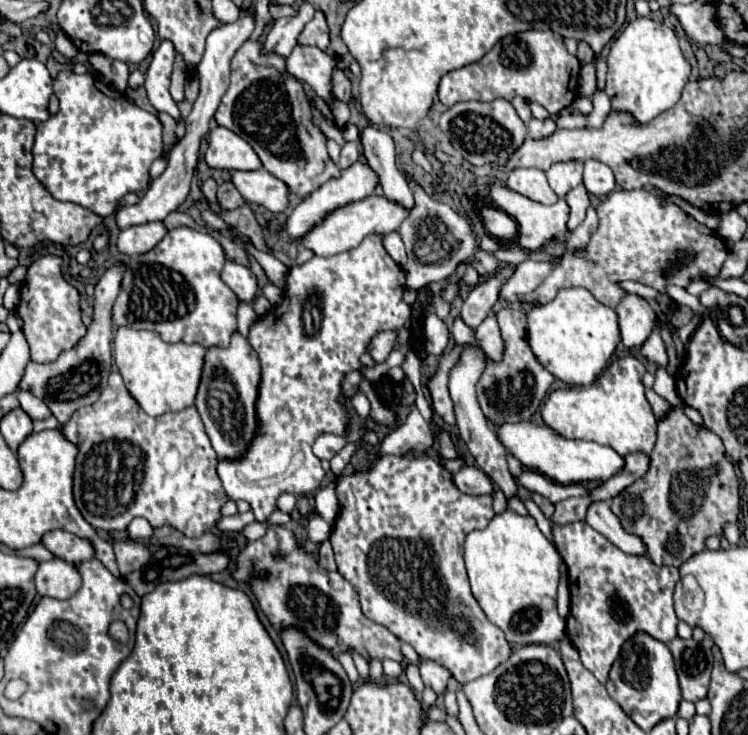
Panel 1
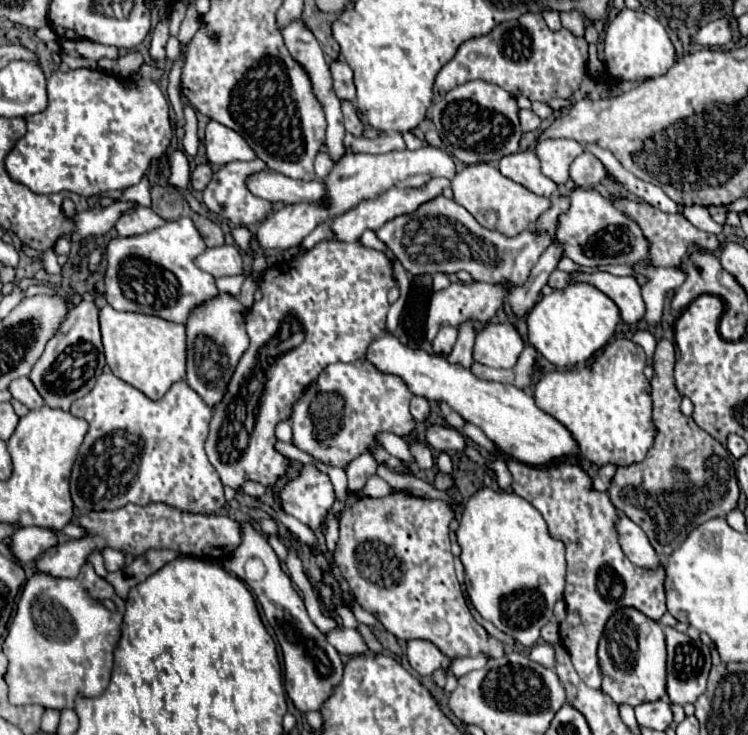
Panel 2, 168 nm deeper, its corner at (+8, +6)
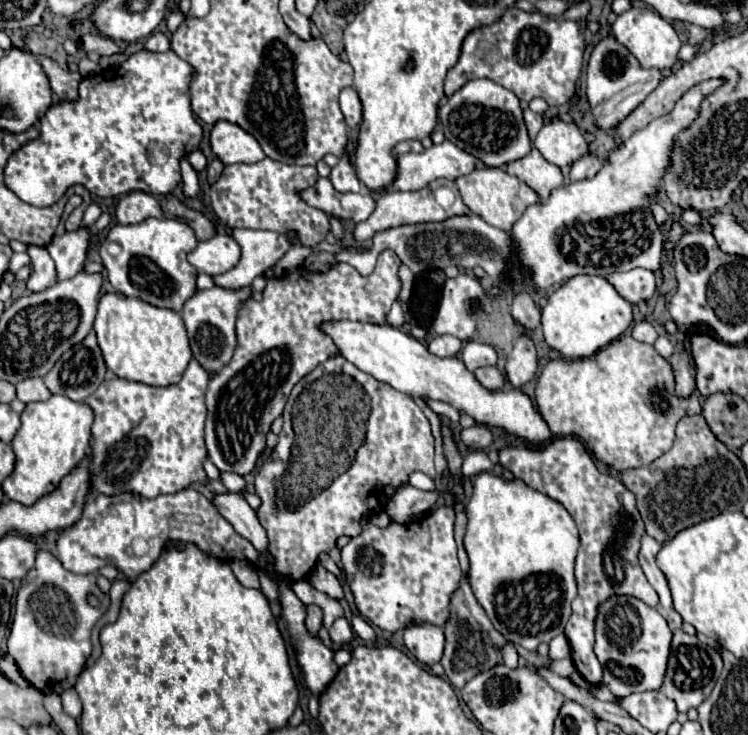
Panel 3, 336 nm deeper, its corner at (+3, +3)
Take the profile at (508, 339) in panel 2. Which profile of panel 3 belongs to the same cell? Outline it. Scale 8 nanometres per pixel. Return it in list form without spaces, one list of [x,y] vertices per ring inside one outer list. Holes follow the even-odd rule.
[[[470,340],[462,348],[462,362],[466,364],[466,368],[470,372],[474,372],[480,366],[496,366],[498,354],[496,354],[496,350],[492,346],[476,342],[476,340]]]

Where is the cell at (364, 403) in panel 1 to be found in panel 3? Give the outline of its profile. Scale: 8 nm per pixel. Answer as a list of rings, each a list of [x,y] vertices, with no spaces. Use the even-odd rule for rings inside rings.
[[[410,485],[402,488],[392,500],[386,510],[390,516],[390,522],[408,524],[412,522],[412,516],[420,516],[428,512],[438,498],[438,492],[425,492]]]

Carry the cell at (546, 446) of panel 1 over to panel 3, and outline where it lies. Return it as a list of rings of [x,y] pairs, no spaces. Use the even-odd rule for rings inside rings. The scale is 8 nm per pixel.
[[[336,320],[320,324],[320,330],[334,340],[340,356],[344,356],[362,372],[374,376],[380,382],[390,384],[400,392],[448,402],[460,412],[468,412],[478,424],[500,426],[510,434],[522,436],[528,444],[544,444],[552,438],[548,424],[542,420],[540,412],[534,408],[532,400],[522,390],[486,390],[474,378],[474,374],[468,372],[468,368],[464,368],[464,362],[460,358],[438,358],[430,354],[422,342],[398,328],[392,328],[388,324],[380,326],[352,320]]]

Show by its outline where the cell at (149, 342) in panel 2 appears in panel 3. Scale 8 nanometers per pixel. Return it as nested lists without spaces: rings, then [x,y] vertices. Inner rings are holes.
[[[106,292],[100,298],[94,332],[98,336],[106,368],[124,380],[150,386],[170,386],[180,380],[192,358],[184,320],[178,312],[156,308],[152,304],[144,304],[144,300],[120,296],[118,292]]]

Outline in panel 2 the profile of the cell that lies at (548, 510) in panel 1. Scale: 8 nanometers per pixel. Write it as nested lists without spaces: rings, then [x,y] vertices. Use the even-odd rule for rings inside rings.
[[[507,459],[513,475],[513,491],[527,499],[545,519],[551,537],[563,541],[567,551],[567,585],[565,605],[567,617],[561,621],[559,637],[571,655],[579,677],[593,689],[601,687],[601,673],[597,665],[597,645],[603,629],[615,609],[633,607],[653,621],[665,615],[665,587],[663,563],[657,569],[643,569],[633,565],[617,543],[613,521],[619,517],[607,493],[591,489],[591,477],[571,461],[557,461],[549,467],[531,467]]]

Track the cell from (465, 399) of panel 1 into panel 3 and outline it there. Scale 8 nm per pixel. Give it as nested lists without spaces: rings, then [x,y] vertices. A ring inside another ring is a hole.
[[[424,398],[424,402],[432,408],[438,416],[444,416],[444,418],[448,418],[448,420],[452,420],[452,422],[458,422],[460,419],[460,412],[452,407],[451,405],[442,402],[442,401],[435,401],[429,398]]]

